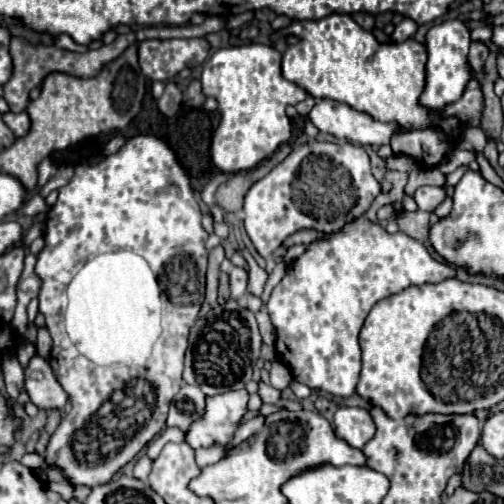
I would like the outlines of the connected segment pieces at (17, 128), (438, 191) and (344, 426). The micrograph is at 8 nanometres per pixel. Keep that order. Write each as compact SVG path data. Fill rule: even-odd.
M12 111L4 113L4 123L14 131L16 137L26 135L28 129L30 129L30 117L28 117L26 111L22 111L22 113L12 113Z
M424 185L424 187L418 187L414 193L414 201L416 201L418 209L422 209L422 211L434 211L436 205L442 203L444 199L446 199L446 193L442 187Z
M340 407L334 415L334 433L344 439L350 447L362 449L374 433L374 421L366 409L360 407Z

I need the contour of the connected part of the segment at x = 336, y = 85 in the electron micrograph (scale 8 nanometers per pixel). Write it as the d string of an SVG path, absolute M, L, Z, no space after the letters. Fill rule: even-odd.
M330 15L320 21L294 21L288 27L274 31L272 39L284 35L298 37L298 43L290 45L282 56L281 71L285 79L314 97L328 97L368 113L376 121L396 123L400 129L390 139L392 151L396 155L412 157L422 169L438 167L454 149L452 137L434 125L434 118L455 115L464 123L464 130L479 127L481 123L484 95L478 77L466 85L466 93L462 93L454 105L446 105L446 109L438 109L438 113L430 113L430 109L418 105L418 97L426 87L426 45L416 39L378 43L374 35L364 31L350 15Z

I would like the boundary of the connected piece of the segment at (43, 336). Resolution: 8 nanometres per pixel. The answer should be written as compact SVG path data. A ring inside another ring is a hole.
M40 327L40 329L38 329L36 349L38 349L38 355L44 357L44 359L50 355L50 349L52 349L52 337L50 337L50 333L48 333L46 327Z

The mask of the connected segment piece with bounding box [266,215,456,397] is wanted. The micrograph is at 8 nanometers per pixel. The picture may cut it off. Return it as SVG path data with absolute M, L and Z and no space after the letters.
M362 215L334 233L324 233L320 241L306 245L306 251L294 261L286 277L272 289L266 309L276 327L276 351L280 353L280 359L290 365L296 381L308 385L310 389L328 391L338 397L350 397L360 377L358 333L370 309L380 299L400 293L410 285L440 283L448 277L454 277L454 273L454 267L432 259L426 247L416 239L402 231L390 235L384 227Z

